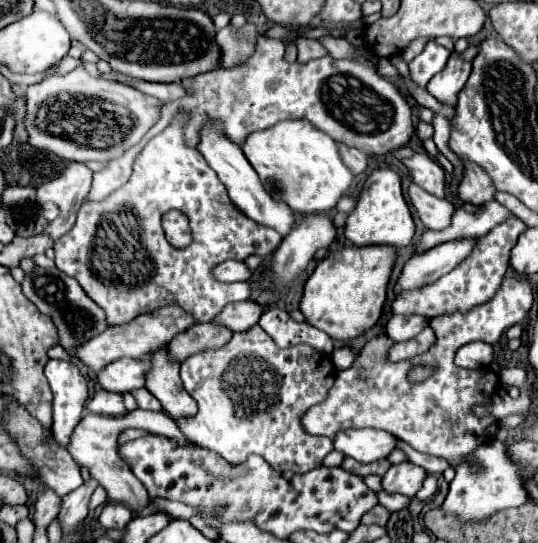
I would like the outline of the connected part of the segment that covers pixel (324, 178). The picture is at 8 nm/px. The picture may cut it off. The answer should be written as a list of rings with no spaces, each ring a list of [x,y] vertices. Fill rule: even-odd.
[[[287,120],[269,130],[253,132],[241,150],[269,196],[277,202],[285,202],[299,214],[323,214],[333,210],[335,204],[349,192],[355,178],[341,160],[337,142],[325,132],[313,128],[309,120]]]

